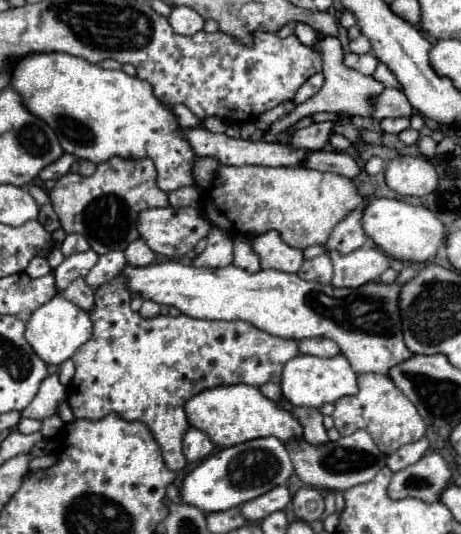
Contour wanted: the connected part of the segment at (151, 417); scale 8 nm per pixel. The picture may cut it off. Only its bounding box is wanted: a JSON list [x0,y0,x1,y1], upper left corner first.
[68,275,300,471]

